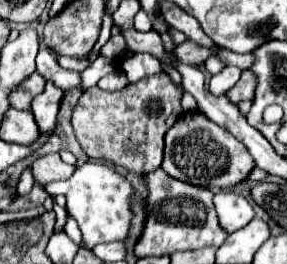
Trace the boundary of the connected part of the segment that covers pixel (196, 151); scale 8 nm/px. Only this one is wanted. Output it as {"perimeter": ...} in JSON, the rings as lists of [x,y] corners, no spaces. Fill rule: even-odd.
{"perimeter":[[[198,110],[182,114],[166,132],[162,170],[176,180],[204,188],[234,188],[248,178],[254,166],[256,162],[250,156],[248,148],[228,130],[212,124],[212,120],[208,120]]]}

